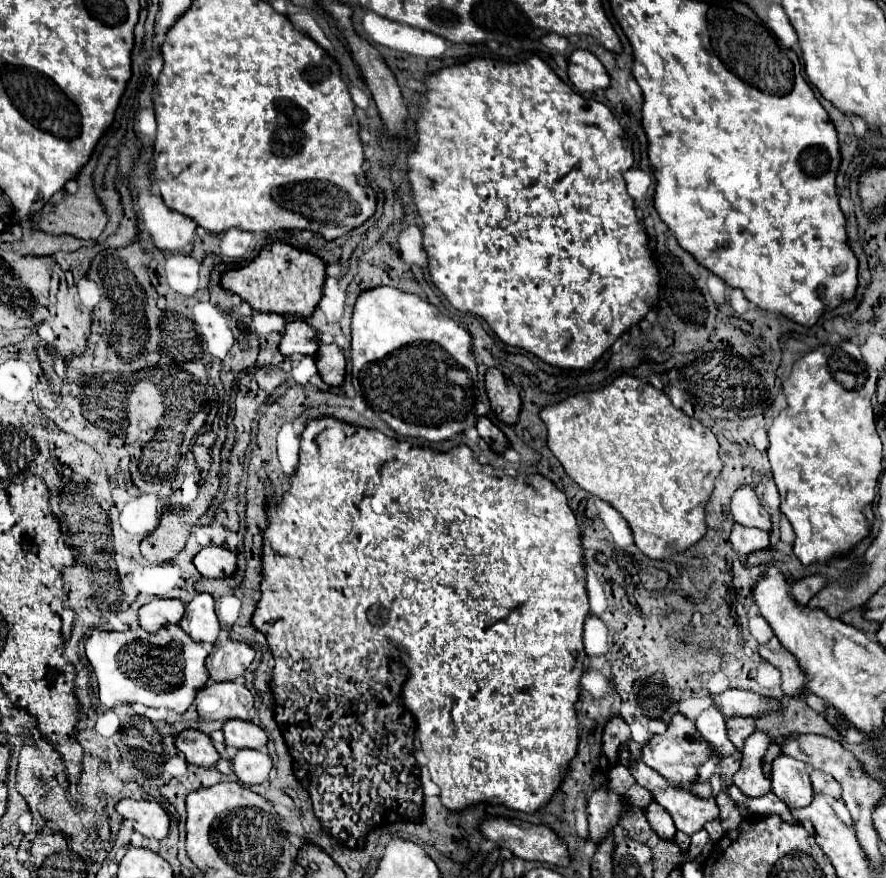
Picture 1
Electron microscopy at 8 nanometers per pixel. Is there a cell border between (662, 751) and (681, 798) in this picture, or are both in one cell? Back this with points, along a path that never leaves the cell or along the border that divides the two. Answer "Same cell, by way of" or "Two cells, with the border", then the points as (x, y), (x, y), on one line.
Two cells, with the border (642, 762), (653, 769), (654, 772), (657, 772), (663, 779), (667, 779), (671, 785), (690, 789)

